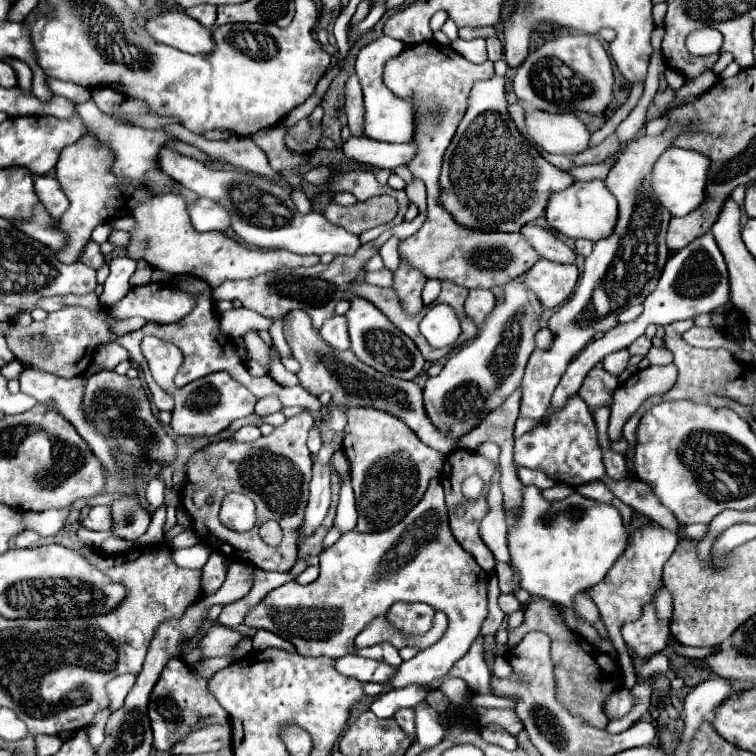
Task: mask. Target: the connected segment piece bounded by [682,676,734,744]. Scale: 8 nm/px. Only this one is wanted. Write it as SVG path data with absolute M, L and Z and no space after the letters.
M708 678L692 688L692 692L684 700L684 742L688 744L692 740L692 734L704 720L704 714L710 714L726 696L732 692L734 680L728 678Z

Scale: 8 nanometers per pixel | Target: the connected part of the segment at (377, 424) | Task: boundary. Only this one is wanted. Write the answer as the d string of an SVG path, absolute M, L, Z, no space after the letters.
M348 408L348 434L342 450L350 462L360 532L380 532L402 520L424 496L428 482L440 476L444 454L416 438L404 422L374 408Z

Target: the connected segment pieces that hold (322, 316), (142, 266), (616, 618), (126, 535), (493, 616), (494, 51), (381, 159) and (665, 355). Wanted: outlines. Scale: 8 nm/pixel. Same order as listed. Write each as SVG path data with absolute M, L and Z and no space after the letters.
M418 214L412 222L402 222L394 228L390 228L388 232L382 232L376 240L368 242L368 244L362 244L362 248L354 254L354 256L336 256L330 264L316 264L316 266L310 266L310 268L282 268L282 270L276 270L276 272L268 272L268 274L260 274L256 278L250 278L250 280L230 280L230 282L224 282L220 284L220 288L214 288L212 290L212 298L214 300L240 300L244 308L250 308L266 318L272 318L272 326L270 326L270 336L272 336L272 342L274 346L278 348L280 356L290 356L290 348L284 340L284 334L282 334L282 318L300 308L300 310L306 310L310 316L312 316L312 322L316 328L322 326L322 322L334 314L334 306L338 300L344 298L344 292L346 288L354 282L356 274L362 270L364 262L370 260L374 254L378 254L378 250L382 248L382 244L390 238L390 236L398 236L400 240L412 236L424 222L424 216L426 214Z
M138 260L138 266L136 266L136 272L132 274L130 278L130 286L136 288L136 286L144 286L150 282L150 266L144 262L144 260Z
M648 522L648 524L640 526L638 530L632 532L628 548L614 562L614 566L604 576L604 580L590 590L590 598L600 608L600 614L604 616L606 630L608 630L616 650L618 650L618 662L622 671L624 686L628 689L636 684L637 676L634 672L630 650L626 644L622 644L620 626L630 622L630 620L640 618L642 606L652 600L652 592L656 592L654 588L662 584L662 566L672 556L674 548L676 548L676 542L678 542L678 532L668 532L666 528L662 528L654 522Z
M122 494L120 498L116 498L110 504L110 510L112 510L112 532L118 538L134 542L146 532L150 524L148 510L132 494Z
M492 574L490 582L488 582L488 616L486 616L484 624L482 624L480 636L496 634L496 630L498 630L498 628L500 628L500 624L502 624L504 612L502 612L502 610L500 610L500 606L498 606L498 596L500 596L498 582L496 582L496 576Z
M486 38L486 52L488 52L488 60L492 60L492 62L504 58L502 44L498 38Z
M350 136L342 142L342 152L346 158L356 160L360 164L372 164L376 168L396 168L400 164L408 164L414 156L412 144L388 144L376 142L366 136Z
M654 348L648 352L648 360L650 364L672 364L672 352L668 352L666 348Z

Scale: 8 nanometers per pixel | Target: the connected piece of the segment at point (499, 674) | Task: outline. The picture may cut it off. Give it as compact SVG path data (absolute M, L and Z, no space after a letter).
M496 656L494 658L494 666L492 666L492 674L496 678L508 678L512 674L512 666L508 664L508 660L504 656Z

